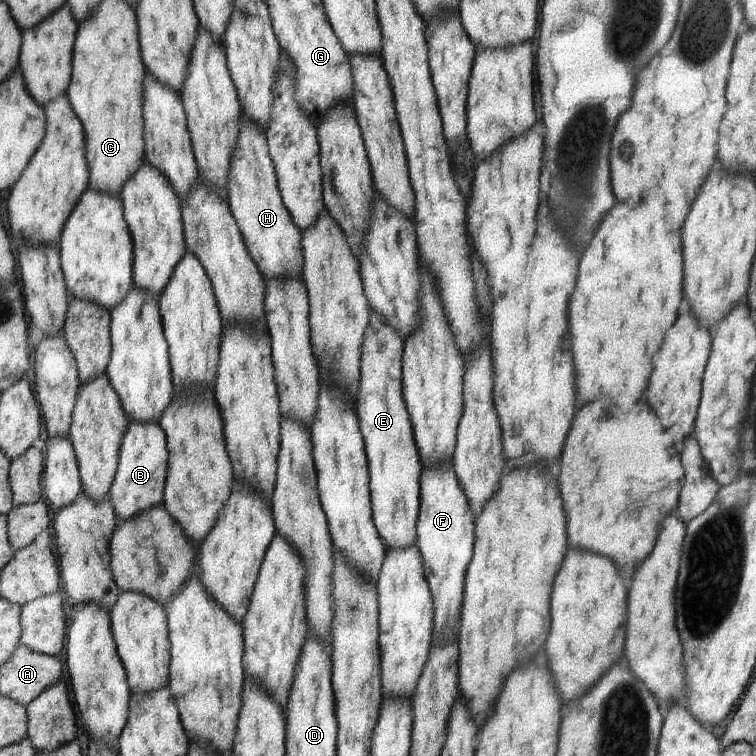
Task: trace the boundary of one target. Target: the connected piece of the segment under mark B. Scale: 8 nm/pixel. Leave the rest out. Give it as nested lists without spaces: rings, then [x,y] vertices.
[[[131,421],[122,438],[120,464],[116,481],[110,490],[110,498],[119,520],[132,519],[135,515],[156,506],[164,506],[166,482],[168,481],[170,452],[168,435],[160,423]]]

